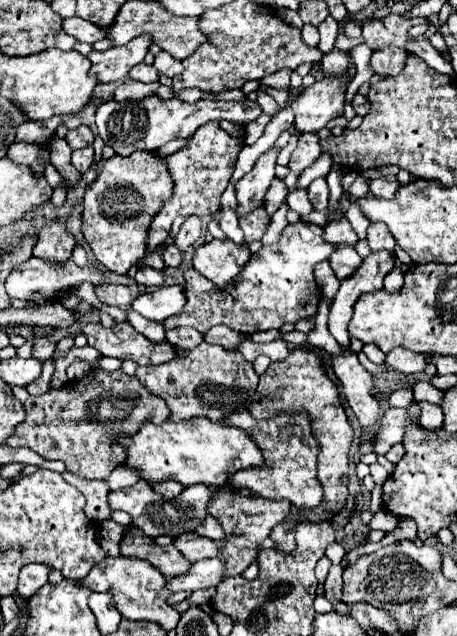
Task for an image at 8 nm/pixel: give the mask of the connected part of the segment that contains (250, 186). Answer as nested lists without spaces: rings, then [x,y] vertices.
[[[277,147],[265,151],[253,165],[253,169],[235,185],[237,191],[237,215],[245,215],[263,203],[263,195],[267,193],[271,179],[275,177],[277,165]]]

